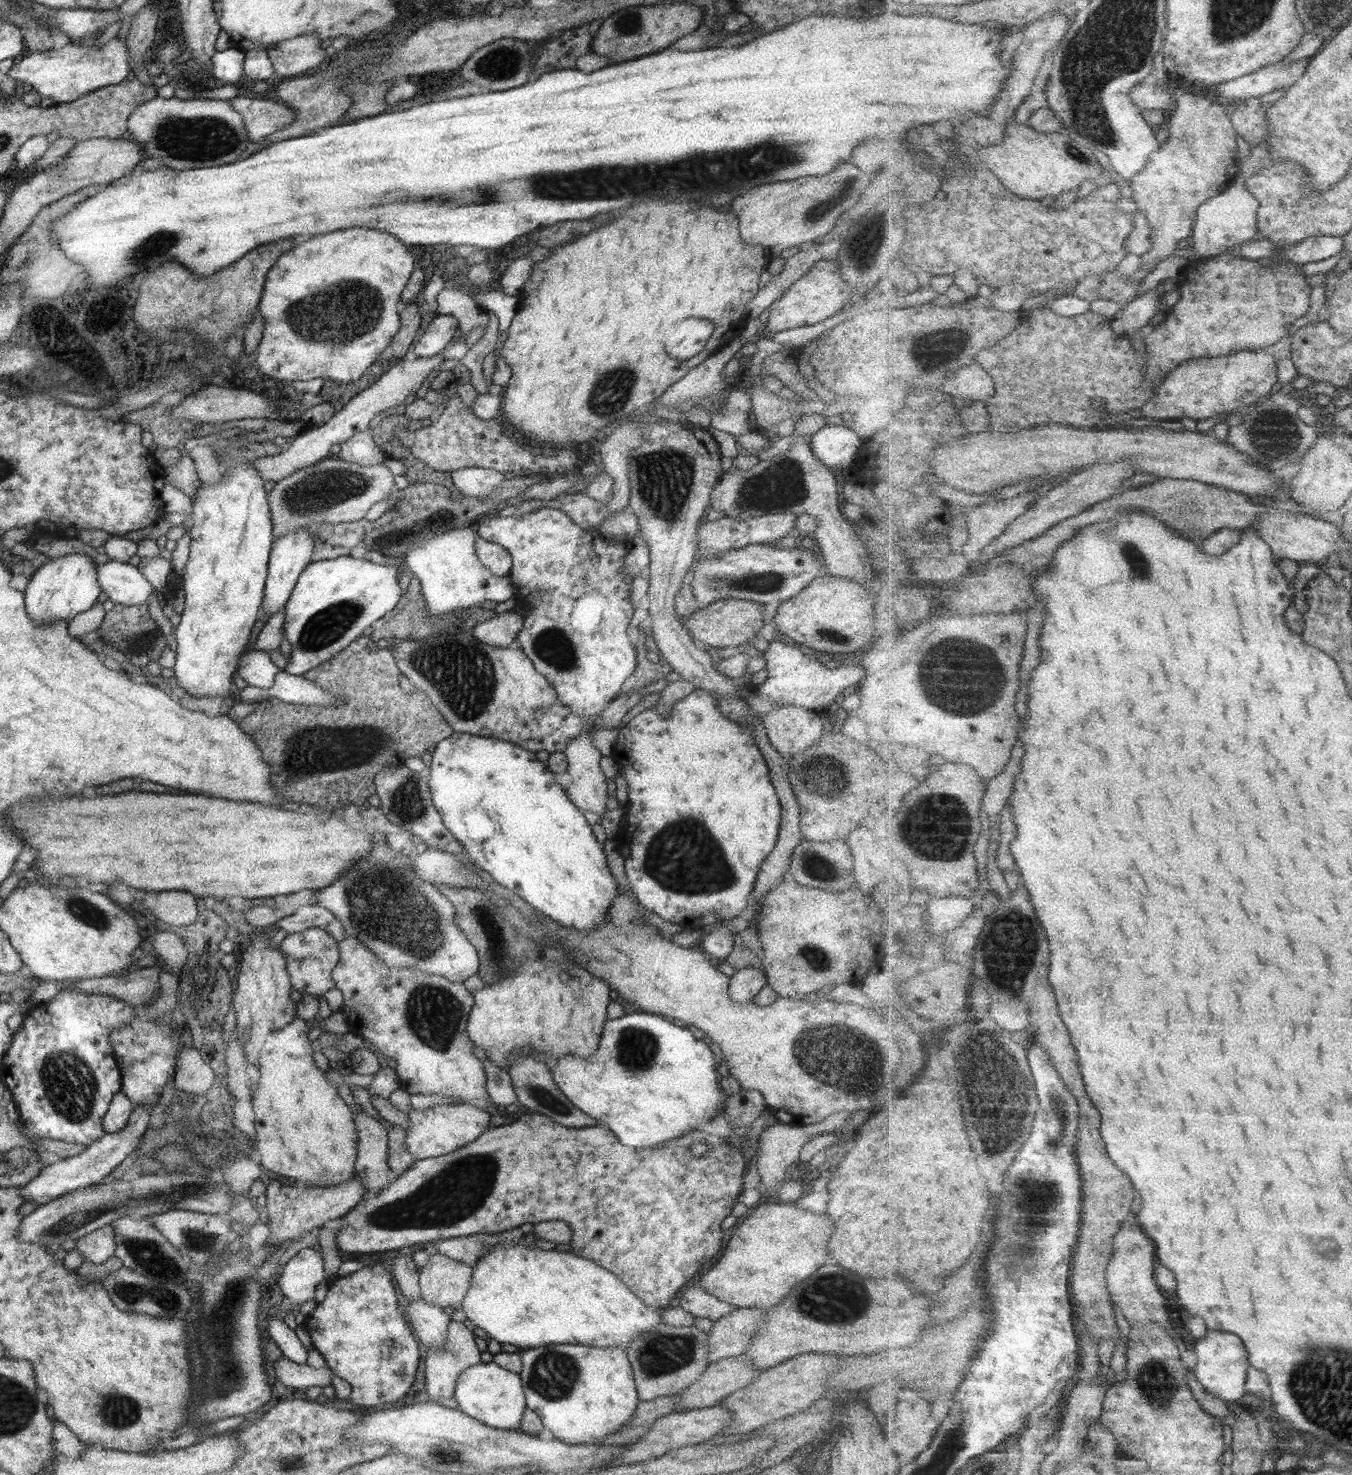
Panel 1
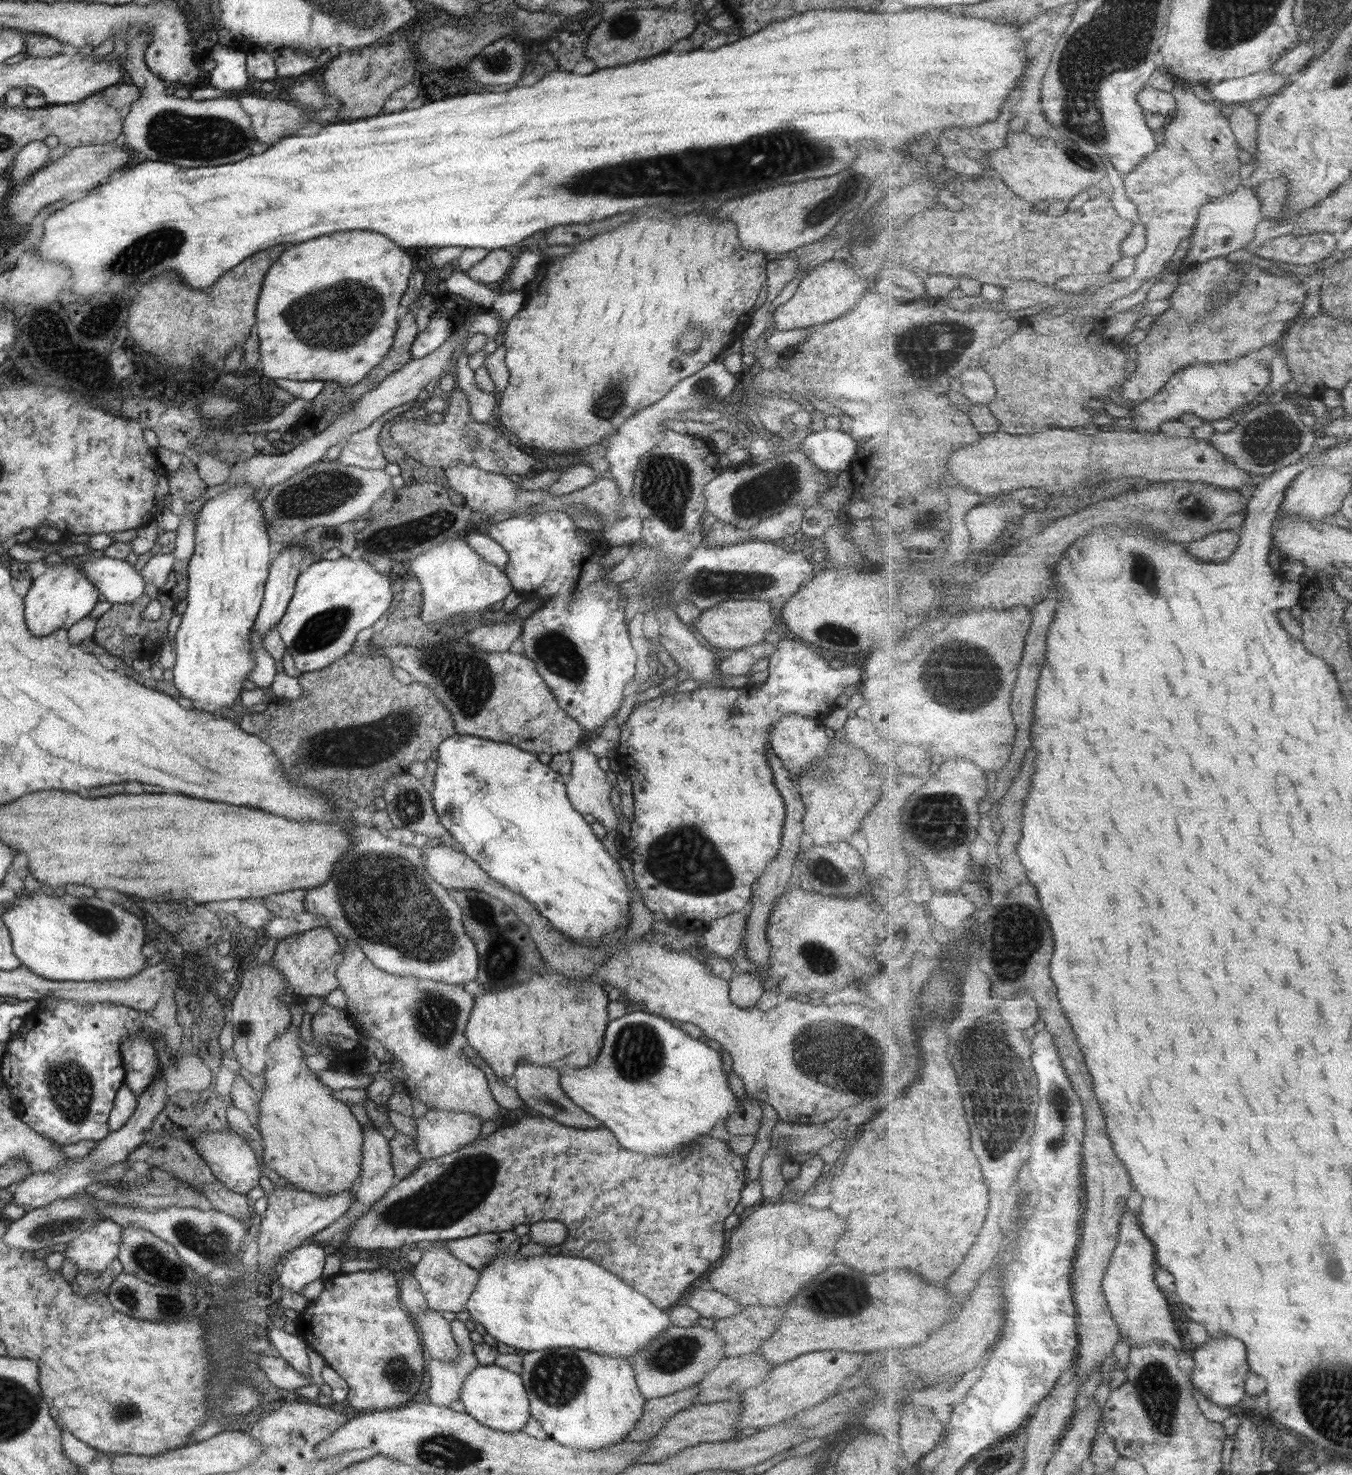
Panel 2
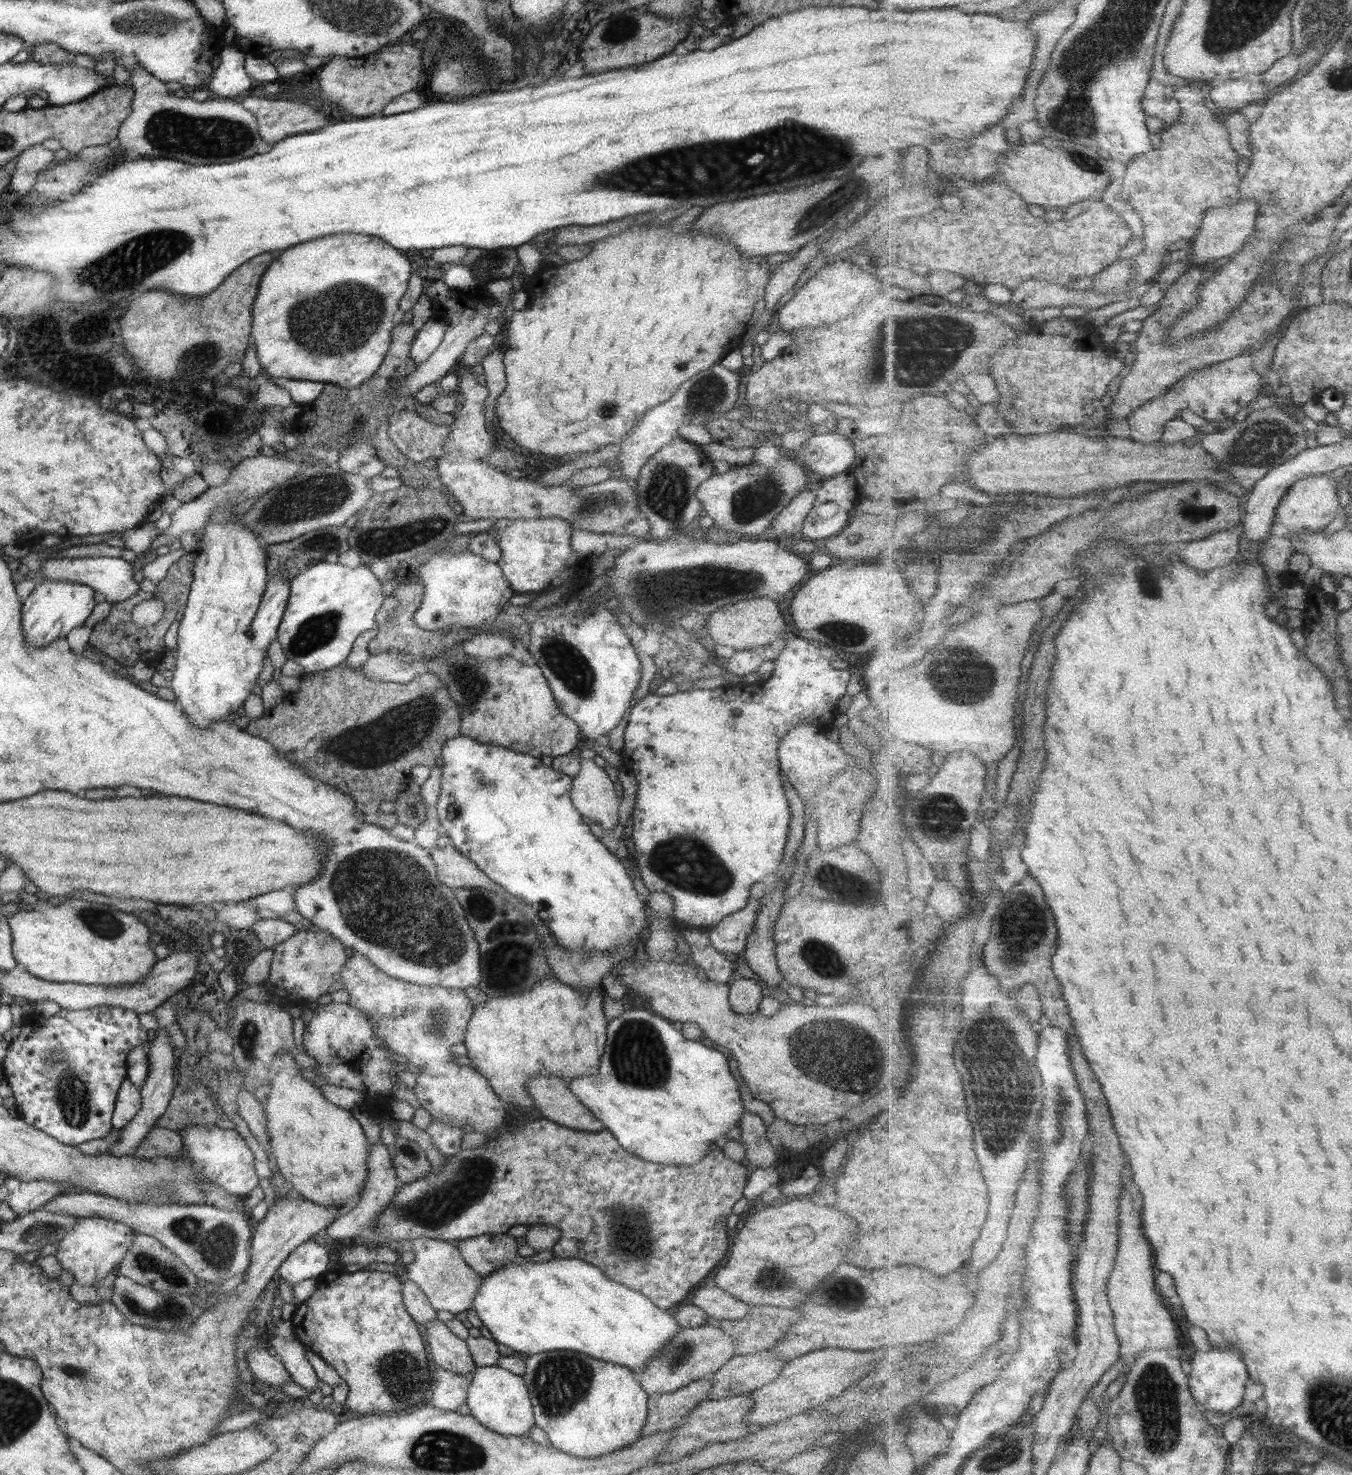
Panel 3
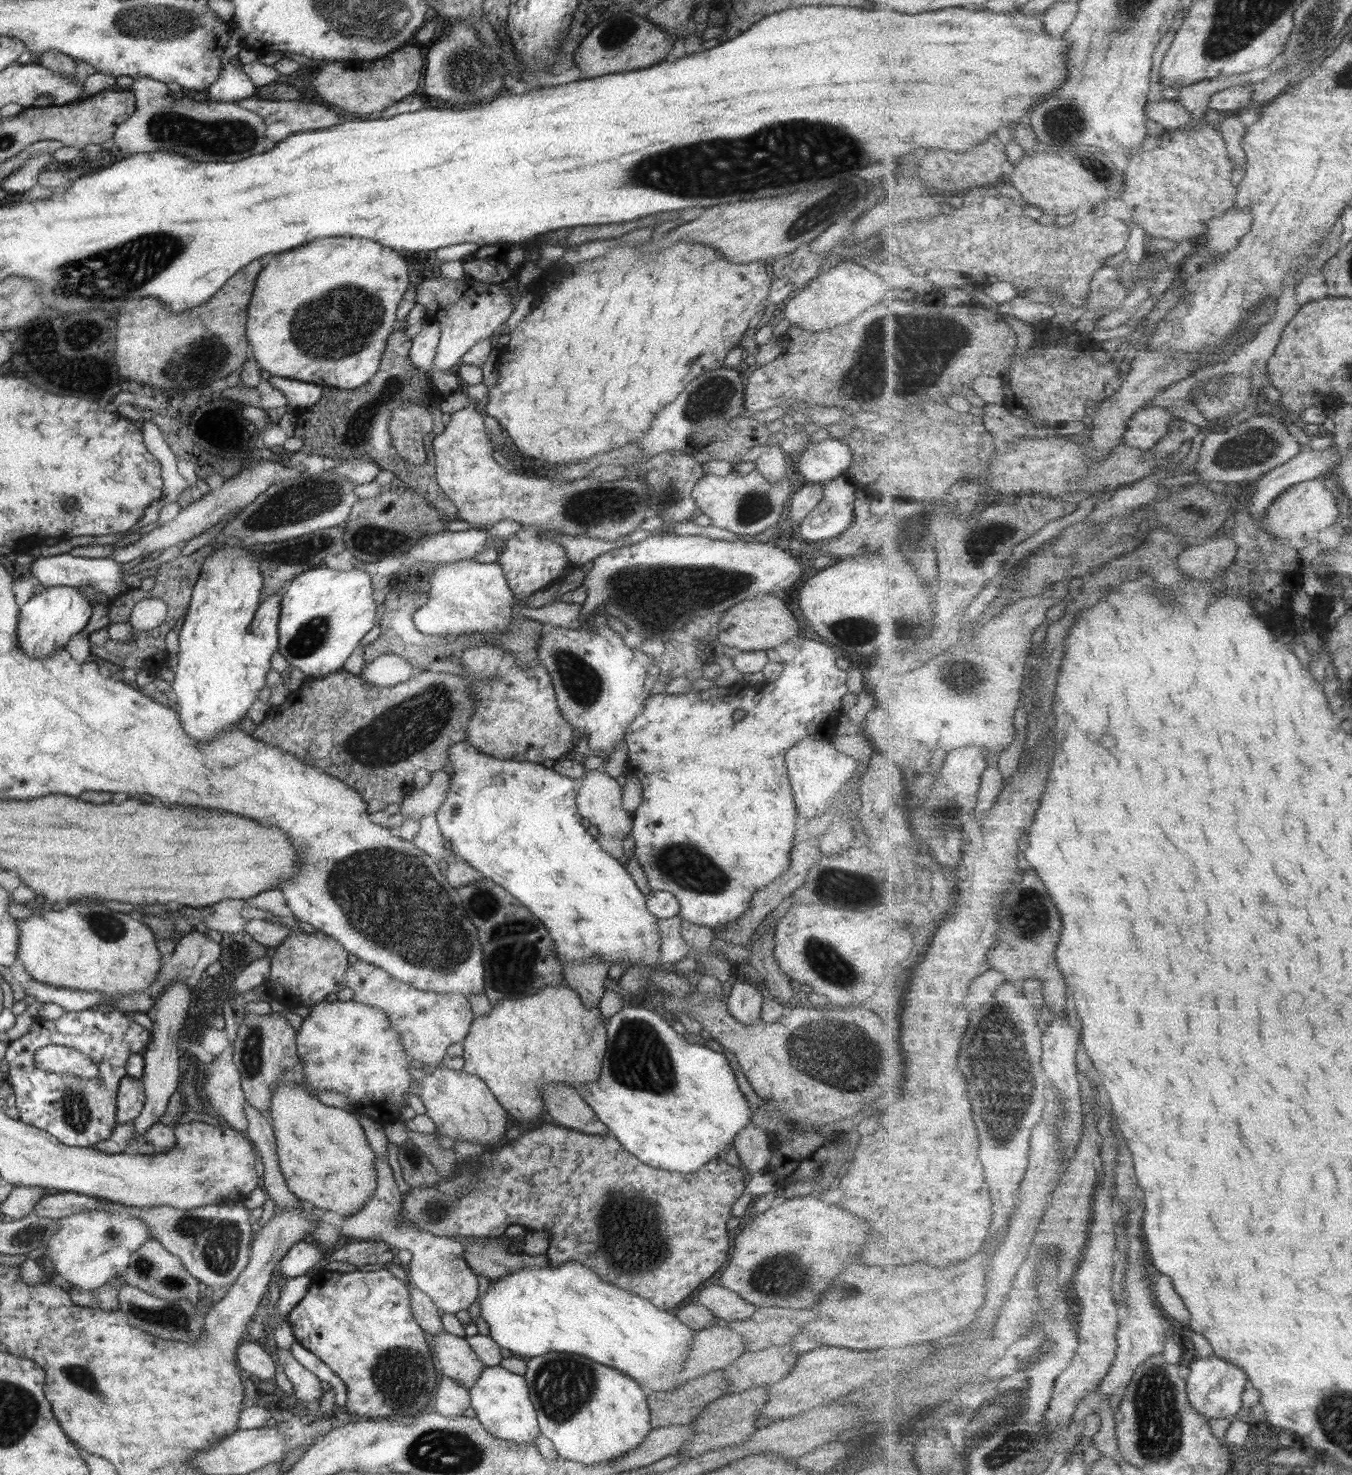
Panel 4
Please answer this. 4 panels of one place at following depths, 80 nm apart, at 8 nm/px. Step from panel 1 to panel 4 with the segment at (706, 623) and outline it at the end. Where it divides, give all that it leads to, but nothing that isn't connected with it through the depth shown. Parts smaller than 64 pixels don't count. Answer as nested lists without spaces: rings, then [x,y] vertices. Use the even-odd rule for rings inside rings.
[[[757,594],[754,599],[743,600],[722,613],[717,638],[721,644],[732,647],[736,652],[764,651],[785,644],[787,640],[799,638],[799,624],[789,612],[785,602],[771,594]]]

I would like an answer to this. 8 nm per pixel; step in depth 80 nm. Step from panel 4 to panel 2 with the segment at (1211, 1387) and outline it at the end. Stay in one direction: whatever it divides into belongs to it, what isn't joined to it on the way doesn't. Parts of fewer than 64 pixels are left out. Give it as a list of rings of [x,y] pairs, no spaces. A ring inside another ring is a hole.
[[[1227,1334],[1223,1338],[1210,1338],[1205,1347],[1196,1348],[1193,1354],[1195,1366],[1191,1379],[1195,1388],[1209,1397],[1215,1404],[1228,1408],[1243,1400],[1245,1380],[1251,1370],[1246,1345],[1242,1340]]]

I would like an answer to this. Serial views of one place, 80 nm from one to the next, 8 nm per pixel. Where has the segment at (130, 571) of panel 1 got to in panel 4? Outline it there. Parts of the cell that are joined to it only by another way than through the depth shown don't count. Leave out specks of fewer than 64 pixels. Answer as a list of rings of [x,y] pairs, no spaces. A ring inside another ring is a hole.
[[[61,553],[49,557],[37,557],[30,564],[29,572],[33,578],[40,582],[41,586],[46,588],[51,586],[91,587],[103,592],[111,600],[130,590],[122,581],[125,572],[120,570],[119,565],[119,562],[115,562],[109,557],[84,558]]]

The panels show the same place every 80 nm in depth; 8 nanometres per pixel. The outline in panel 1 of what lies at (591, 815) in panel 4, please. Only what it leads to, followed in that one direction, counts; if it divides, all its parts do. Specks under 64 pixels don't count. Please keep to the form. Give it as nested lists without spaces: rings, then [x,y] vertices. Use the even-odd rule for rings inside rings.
[[[586,728],[577,734],[575,738],[572,738],[564,747],[563,754],[567,759],[566,772],[571,776],[571,781],[567,783],[564,791],[573,806],[577,807],[580,811],[588,811],[600,816],[600,825],[604,829],[604,834],[607,839],[611,839],[615,837],[618,826],[605,817],[605,802],[608,795],[607,788],[605,787],[606,779],[601,769],[599,769],[599,759],[601,755],[591,744],[592,732],[593,729]]]

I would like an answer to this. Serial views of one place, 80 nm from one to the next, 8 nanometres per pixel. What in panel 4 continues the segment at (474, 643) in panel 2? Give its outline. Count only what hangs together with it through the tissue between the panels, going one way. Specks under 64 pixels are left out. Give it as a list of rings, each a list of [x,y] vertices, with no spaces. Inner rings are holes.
[[[492,644],[473,646],[461,654],[461,666],[473,675],[494,676],[505,650]]]

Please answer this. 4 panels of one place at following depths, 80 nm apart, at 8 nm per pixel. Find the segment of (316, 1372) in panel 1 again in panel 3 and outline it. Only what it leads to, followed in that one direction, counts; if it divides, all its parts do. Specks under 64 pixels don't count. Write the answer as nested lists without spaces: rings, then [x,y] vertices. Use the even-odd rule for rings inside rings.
[[[251,1348],[245,1354],[245,1364],[251,1374],[261,1382],[282,1387],[287,1380],[291,1380],[289,1373],[276,1356],[269,1356],[263,1348]]]

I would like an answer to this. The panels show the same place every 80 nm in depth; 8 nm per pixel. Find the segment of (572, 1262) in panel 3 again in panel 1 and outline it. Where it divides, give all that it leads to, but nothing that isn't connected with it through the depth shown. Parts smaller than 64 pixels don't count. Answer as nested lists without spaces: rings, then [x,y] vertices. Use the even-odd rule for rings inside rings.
[[[521,1241],[500,1242],[476,1262],[472,1267],[471,1285],[460,1307],[467,1320],[485,1331],[491,1339],[525,1350],[547,1344],[585,1345],[601,1349],[617,1347],[625,1350],[636,1336],[649,1332],[661,1323],[660,1310],[653,1310],[639,1302],[639,1298],[631,1294],[619,1277],[597,1266],[592,1260],[570,1252],[525,1247]]]

